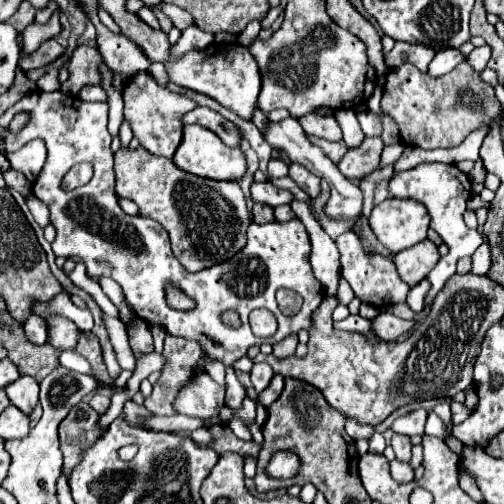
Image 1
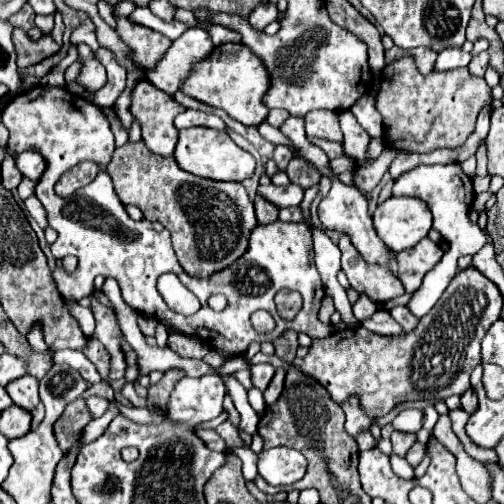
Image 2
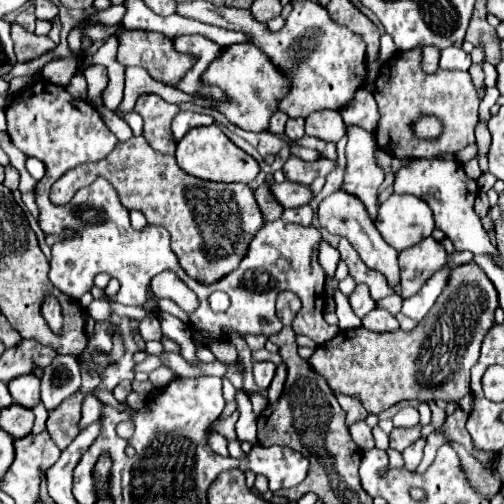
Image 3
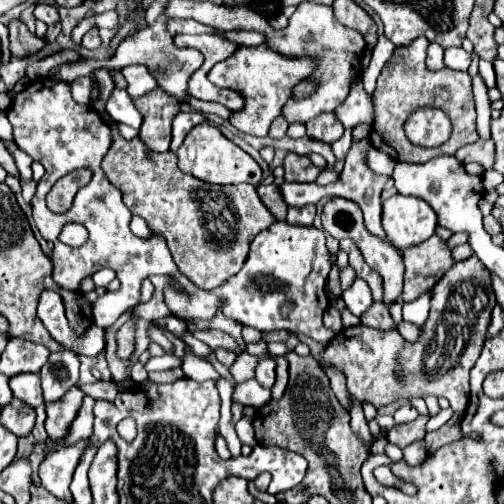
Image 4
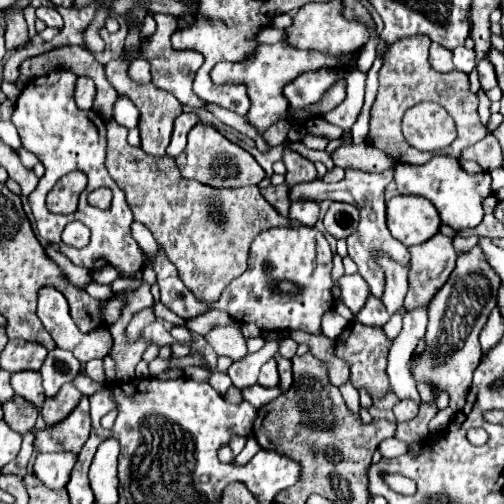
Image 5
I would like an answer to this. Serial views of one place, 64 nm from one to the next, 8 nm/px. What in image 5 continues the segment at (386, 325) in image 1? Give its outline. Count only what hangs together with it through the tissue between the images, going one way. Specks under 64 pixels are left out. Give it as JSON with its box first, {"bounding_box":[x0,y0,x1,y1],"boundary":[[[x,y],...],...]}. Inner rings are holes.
{"bounding_box":[358,296,390,328],"boundary":[[[370,296],[366,306],[358,312],[358,320],[366,326],[376,326],[376,328],[382,328],[388,320],[390,320],[390,314],[386,312],[384,304],[380,298],[374,298]]]}

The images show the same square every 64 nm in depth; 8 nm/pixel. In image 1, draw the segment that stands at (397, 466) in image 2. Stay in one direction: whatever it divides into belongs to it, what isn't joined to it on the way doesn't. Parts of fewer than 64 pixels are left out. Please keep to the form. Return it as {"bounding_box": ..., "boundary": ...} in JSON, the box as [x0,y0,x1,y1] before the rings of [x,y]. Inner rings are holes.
{"bounding_box":[390,460,414,484],"boundary":[[[394,460],[390,464],[390,472],[392,472],[392,478],[400,484],[406,484],[406,482],[412,482],[414,480],[414,470],[410,468],[408,462],[400,462],[400,460]]]}

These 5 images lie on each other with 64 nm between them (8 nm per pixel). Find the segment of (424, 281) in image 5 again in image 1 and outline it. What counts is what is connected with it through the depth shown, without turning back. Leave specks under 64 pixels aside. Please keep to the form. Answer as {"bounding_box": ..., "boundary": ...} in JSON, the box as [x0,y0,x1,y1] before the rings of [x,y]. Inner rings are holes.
{"bounding_box":[394,240,440,286],"boundary":[[[422,240],[416,246],[398,252],[394,256],[394,262],[404,282],[408,282],[410,286],[416,286],[436,266],[438,258],[440,258],[438,248],[430,240]]]}

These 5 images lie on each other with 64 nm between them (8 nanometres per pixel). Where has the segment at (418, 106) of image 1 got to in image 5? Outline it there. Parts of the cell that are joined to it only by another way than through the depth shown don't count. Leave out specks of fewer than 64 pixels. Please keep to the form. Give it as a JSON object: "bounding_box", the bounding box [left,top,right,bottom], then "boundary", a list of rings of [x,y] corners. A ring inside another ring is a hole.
{"bounding_box":[366,36,486,164],"boundary":[[[410,36],[408,40],[400,40],[396,44],[392,44],[386,52],[384,58],[384,66],[380,68],[380,88],[372,106],[372,118],[370,118],[370,132],[366,142],[382,152],[386,152],[394,162],[406,162],[406,164],[424,164],[432,158],[434,152],[422,152],[412,148],[400,130],[402,124],[402,116],[408,108],[420,104],[420,102],[436,102],[440,104],[454,120],[456,120],[456,140],[442,148],[436,154],[446,154],[446,156],[460,156],[462,148],[476,144],[486,130],[480,126],[480,118],[478,118],[478,98],[470,92],[470,82],[468,76],[464,72],[448,72],[448,74],[440,74],[434,72],[428,61],[429,47],[431,40],[428,36]]]}

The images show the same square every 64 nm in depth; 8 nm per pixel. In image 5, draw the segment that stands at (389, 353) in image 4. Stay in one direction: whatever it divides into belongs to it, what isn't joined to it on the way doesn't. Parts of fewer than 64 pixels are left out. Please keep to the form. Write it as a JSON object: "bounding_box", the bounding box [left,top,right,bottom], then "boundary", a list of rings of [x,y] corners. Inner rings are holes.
{"bounding_box":[334,248,500,412],"boundary":[[[472,248],[458,256],[456,268],[446,280],[446,284],[434,294],[428,308],[428,330],[424,334],[426,350],[412,354],[410,372],[416,382],[424,382],[438,392],[448,392],[450,408],[458,412],[466,404],[468,388],[472,382],[472,372],[482,358],[482,346],[478,336],[496,306],[496,294],[500,288],[500,278],[488,268],[480,248]],[[350,322],[344,332],[336,338],[334,344],[334,354],[338,358],[342,358],[344,362],[348,362],[350,366],[350,382],[356,390],[366,390],[372,400],[382,398],[384,394],[388,394],[390,388],[390,380],[386,374],[386,364],[388,364],[388,350],[392,346],[392,340],[384,334],[382,328],[372,328],[372,326],[364,326],[360,322]]]}

